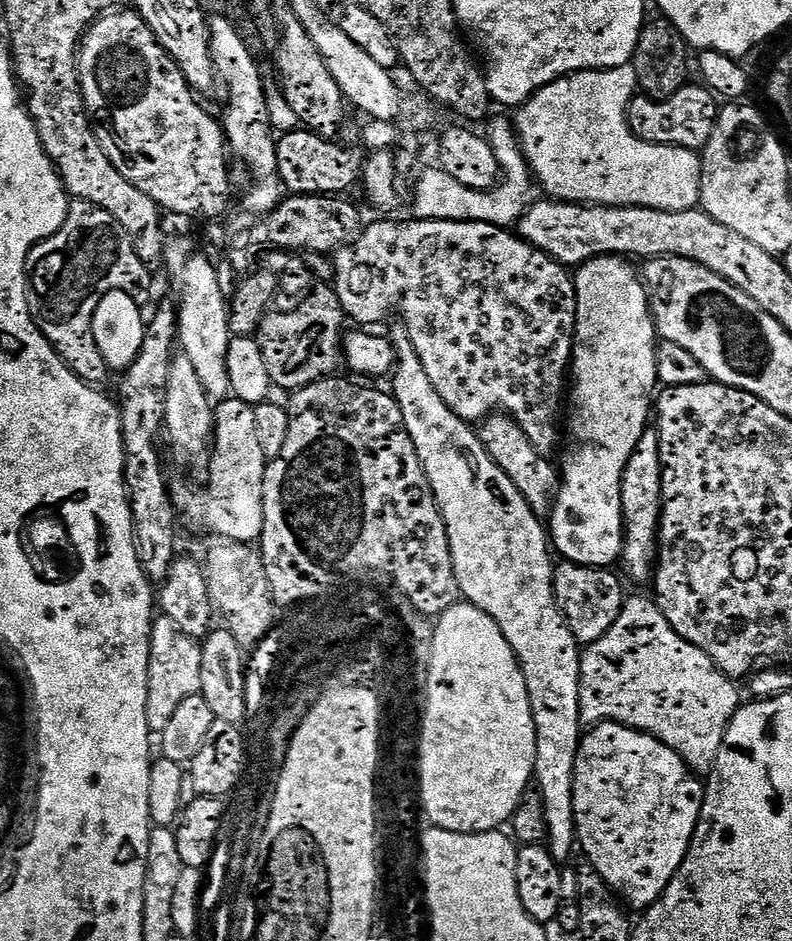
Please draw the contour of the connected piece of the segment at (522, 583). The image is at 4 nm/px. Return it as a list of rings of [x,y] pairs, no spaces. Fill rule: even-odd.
[[[397,326],[390,332],[390,339],[396,349],[396,363],[391,373],[391,395],[396,397],[402,410],[404,425],[412,436],[418,456],[424,467],[432,492],[436,496],[436,505],[444,519],[450,542],[450,554],[454,562],[454,572],[458,578],[460,595],[475,608],[481,608],[502,630],[506,642],[520,663],[522,674],[526,678],[526,690],[530,694],[534,726],[536,727],[536,770],[534,784],[540,793],[546,810],[548,839],[546,847],[558,862],[565,862],[572,856],[572,848],[577,847],[576,819],[574,818],[574,778],[578,750],[582,739],[582,721],[580,718],[580,654],[581,645],[574,638],[570,626],[564,621],[560,607],[556,604],[556,595],[552,585],[554,571],[553,553],[550,551],[550,536],[540,525],[541,517],[522,498],[518,486],[490,458],[484,449],[477,429],[471,423],[454,414],[446,402],[434,390],[434,382],[426,374],[418,358],[407,328]]]

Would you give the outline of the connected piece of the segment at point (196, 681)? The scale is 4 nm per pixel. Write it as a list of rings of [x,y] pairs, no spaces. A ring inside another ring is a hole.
[[[160,618],[152,625],[152,658],[148,667],[148,726],[168,724],[174,712],[186,698],[201,695],[202,656],[201,641],[192,640],[173,620]]]

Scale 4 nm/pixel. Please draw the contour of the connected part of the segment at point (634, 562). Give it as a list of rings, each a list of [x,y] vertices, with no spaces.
[[[649,426],[642,434],[634,454],[624,471],[622,504],[624,506],[624,550],[622,565],[628,576],[644,584],[653,579],[658,563],[660,513],[664,499],[664,465],[660,462],[660,433]]]

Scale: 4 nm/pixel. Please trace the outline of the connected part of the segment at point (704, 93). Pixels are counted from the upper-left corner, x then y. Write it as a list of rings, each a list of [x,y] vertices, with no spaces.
[[[700,82],[685,84],[678,94],[665,100],[653,100],[651,96],[637,94],[628,103],[628,122],[633,132],[641,140],[651,144],[665,144],[671,148],[703,150],[710,142],[710,134],[714,134],[717,115],[717,97]]]

